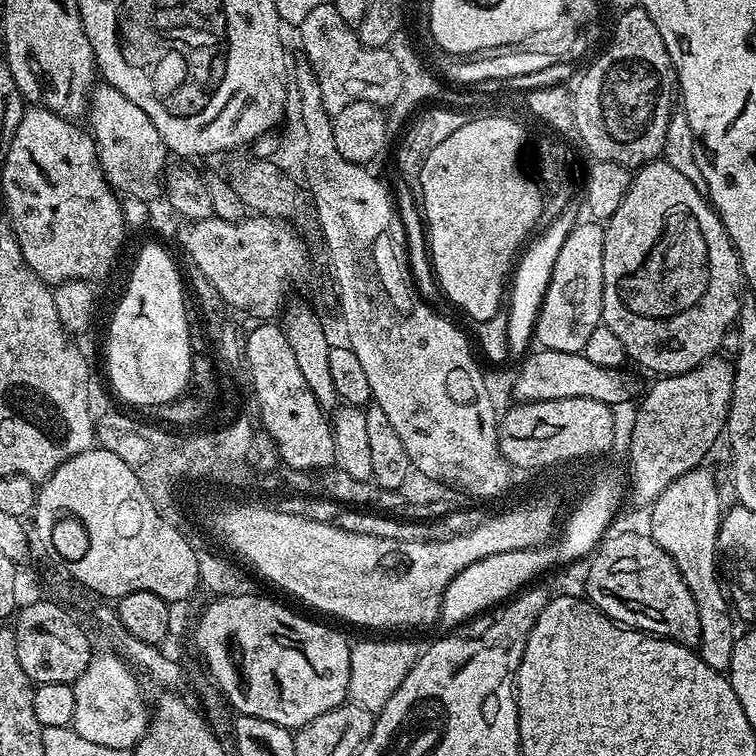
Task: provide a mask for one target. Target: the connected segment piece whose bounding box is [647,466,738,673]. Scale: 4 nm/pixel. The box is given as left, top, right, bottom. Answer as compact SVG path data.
M701 466L670 482L670 486L666 486L666 490L662 490L659 498L650 505L650 512L652 517L648 520L647 531L652 541L662 546L666 554L670 554L690 594L694 594L694 606L698 606L700 627L698 651L702 662L706 662L706 666L714 670L727 673L730 654L734 654L738 629L729 597L718 579L716 539L720 533L722 507L720 508L720 492L716 489L716 480L712 477L711 470L708 466Z

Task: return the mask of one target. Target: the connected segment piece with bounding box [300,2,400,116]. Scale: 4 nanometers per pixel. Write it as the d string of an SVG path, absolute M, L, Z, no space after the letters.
M329 2L312 10L300 25L300 31L305 52L303 55L318 78L323 108L329 115L340 113L350 102L366 100L377 105L394 98L400 82L396 62L388 54L366 47L357 31L343 21L335 3Z

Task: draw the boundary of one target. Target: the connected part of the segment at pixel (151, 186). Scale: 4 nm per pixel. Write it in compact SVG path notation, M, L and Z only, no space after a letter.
M103 82L93 87L86 113L87 120L92 126L90 135L96 141L100 168L113 189L124 196L155 201L155 196L159 197L162 192L162 177L170 153L158 130L154 130L154 122L150 122L144 111L138 110L138 106L134 106L134 102L126 98L126 94Z

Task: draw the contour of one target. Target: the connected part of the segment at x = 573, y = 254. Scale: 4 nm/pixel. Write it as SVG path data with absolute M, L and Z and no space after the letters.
M584 218L573 226L555 259L553 274L537 316L535 343L555 352L583 352L590 334L604 318L603 223Z

